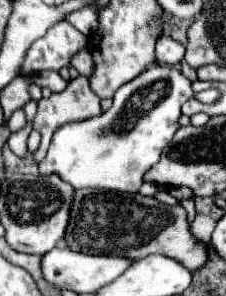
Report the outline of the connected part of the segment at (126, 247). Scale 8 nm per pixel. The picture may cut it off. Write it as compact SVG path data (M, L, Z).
M75 190L71 206L71 220L65 232L65 240L71 250L83 254L117 254L131 260L145 258L149 254L169 256L191 272L207 264L207 244L199 242L191 234L187 212L181 204L167 206L155 198L129 194L129 192L107 192L107 190Z

